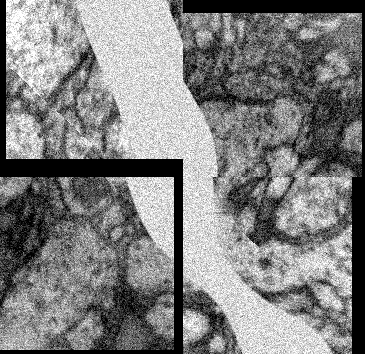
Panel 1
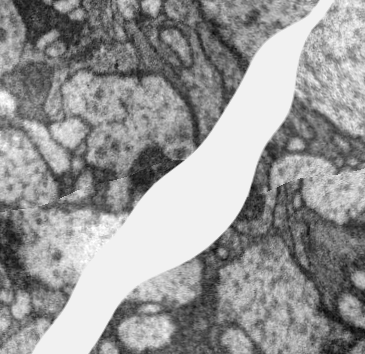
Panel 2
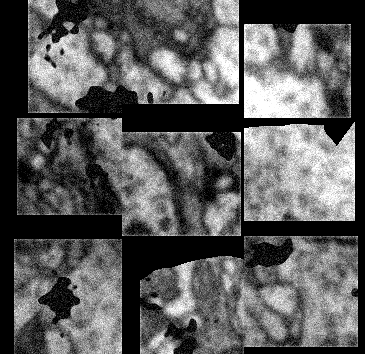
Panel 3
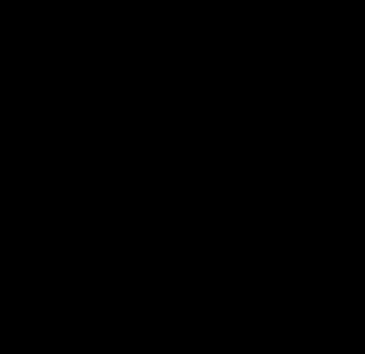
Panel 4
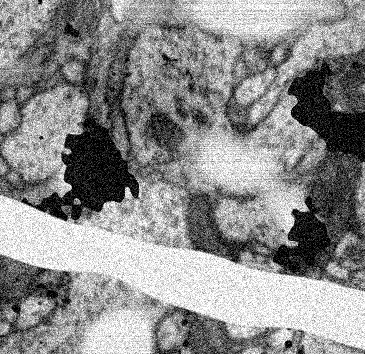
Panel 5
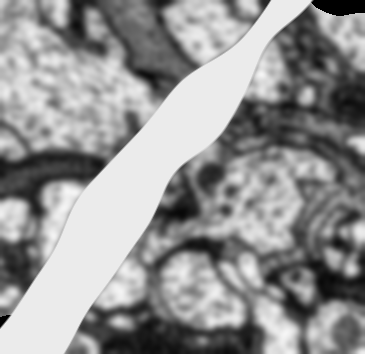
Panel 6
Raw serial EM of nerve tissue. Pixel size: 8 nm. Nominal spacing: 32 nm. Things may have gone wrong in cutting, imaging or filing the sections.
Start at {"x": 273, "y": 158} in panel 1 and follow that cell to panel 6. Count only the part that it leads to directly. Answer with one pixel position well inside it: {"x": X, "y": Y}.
{"x": 248, "y": 266}

